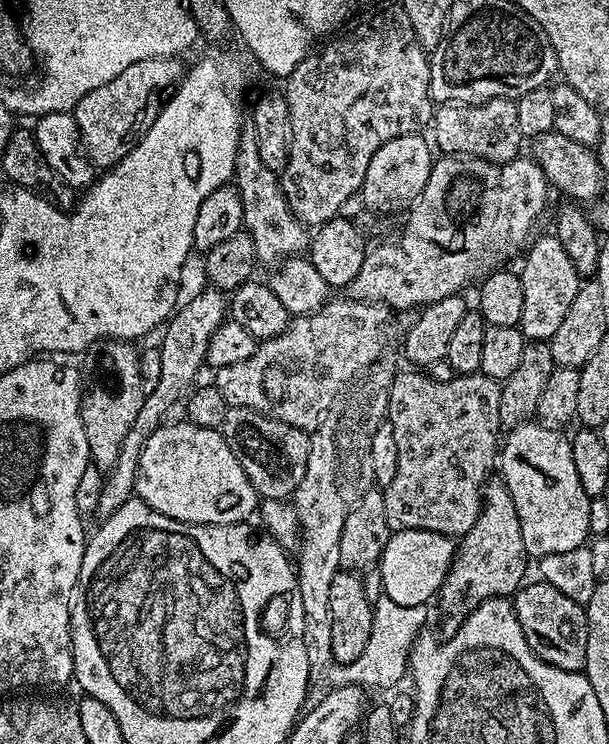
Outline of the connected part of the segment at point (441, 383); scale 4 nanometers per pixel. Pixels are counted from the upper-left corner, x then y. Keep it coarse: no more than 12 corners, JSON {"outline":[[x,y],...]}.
{"outline":[[392,378],[393,532],[461,538],[498,460],[500,384]]}

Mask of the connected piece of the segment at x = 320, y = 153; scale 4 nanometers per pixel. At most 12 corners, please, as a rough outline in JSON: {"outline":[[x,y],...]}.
{"outline":[[402,6],[286,77],[279,173],[305,226],[337,219],[370,158],[434,115]]}

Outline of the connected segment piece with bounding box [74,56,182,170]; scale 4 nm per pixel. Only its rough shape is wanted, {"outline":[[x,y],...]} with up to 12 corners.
{"outline":[[155,56],[74,109],[83,151],[113,168],[154,126],[182,75]]}

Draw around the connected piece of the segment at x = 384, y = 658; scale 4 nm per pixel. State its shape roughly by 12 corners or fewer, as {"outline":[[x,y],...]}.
{"outline":[[425,605],[372,606],[370,642],[331,683],[383,690],[409,675]]}

